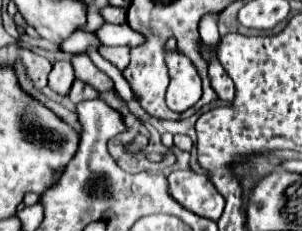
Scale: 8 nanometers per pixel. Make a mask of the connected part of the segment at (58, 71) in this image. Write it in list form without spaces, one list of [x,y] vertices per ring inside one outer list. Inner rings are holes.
[[[57,61],[53,65],[53,71],[49,73],[49,87],[59,95],[67,95],[73,81],[75,81],[75,75],[73,75],[71,61]]]

